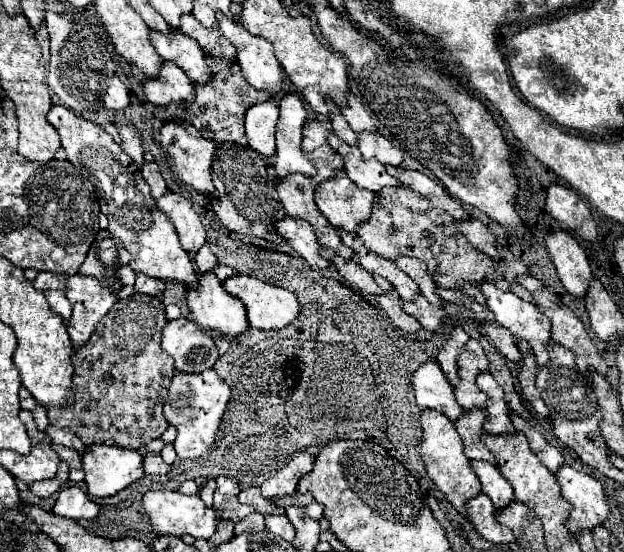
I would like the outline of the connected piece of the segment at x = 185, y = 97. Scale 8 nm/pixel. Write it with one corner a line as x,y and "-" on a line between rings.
162,61
162,69
158,77
146,77
144,97
154,105
168,105
172,101
192,101
194,85
186,77
186,73
176,63

